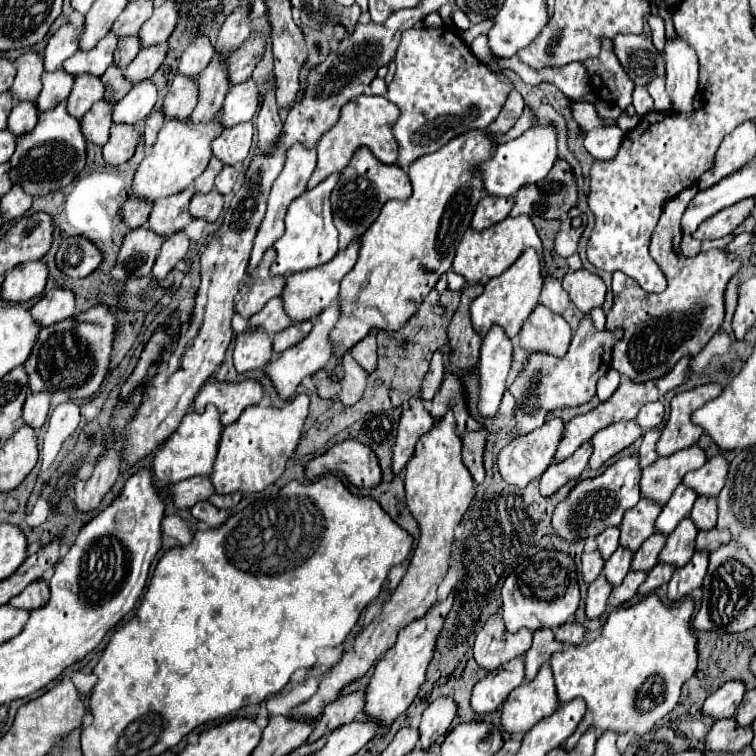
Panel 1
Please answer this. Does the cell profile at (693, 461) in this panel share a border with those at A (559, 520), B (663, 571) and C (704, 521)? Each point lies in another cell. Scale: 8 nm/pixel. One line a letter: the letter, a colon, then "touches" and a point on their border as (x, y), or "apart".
A: touches (639, 483)
B: apart
C: apart

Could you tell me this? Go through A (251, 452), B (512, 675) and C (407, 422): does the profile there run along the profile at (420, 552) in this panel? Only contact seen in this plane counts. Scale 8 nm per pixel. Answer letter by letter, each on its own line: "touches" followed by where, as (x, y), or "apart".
A: apart
B: apart
C: touches (415, 447)

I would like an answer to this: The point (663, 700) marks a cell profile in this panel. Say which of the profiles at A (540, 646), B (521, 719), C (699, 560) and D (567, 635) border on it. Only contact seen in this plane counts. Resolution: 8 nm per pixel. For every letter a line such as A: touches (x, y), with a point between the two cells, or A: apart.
A: touches (556, 652)
B: touches (554, 683)
C: touches (679, 600)
D: touches (574, 644)

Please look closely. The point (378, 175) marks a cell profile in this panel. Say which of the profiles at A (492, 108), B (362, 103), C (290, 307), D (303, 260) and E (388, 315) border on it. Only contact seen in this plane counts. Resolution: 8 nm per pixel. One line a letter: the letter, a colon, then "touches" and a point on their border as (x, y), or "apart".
A: touches (400, 167)
B: touches (372, 155)
C: touches (348, 245)
D: touches (332, 212)
E: touches (388, 201)

